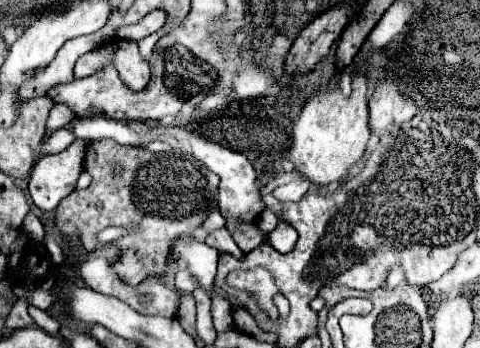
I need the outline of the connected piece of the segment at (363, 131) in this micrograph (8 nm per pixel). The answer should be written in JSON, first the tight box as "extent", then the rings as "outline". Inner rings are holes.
{"extent":[289,76,369,186],"outline":[[[365,76],[353,78],[353,92],[349,98],[341,94],[339,88],[321,88],[321,98],[313,98],[303,106],[299,120],[293,126],[293,146],[289,152],[289,160],[295,170],[315,186],[329,186],[333,182],[341,182],[347,178],[349,170],[361,160],[365,152],[365,144],[369,140],[369,108],[367,108],[367,82]]]}

